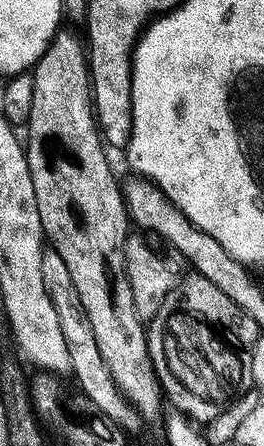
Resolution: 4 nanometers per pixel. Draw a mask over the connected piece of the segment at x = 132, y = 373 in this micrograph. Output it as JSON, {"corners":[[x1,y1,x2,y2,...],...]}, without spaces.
{"corners":[[68,29,58,31,53,38,53,44,33,68,31,76,34,99,27,112,27,154,45,238,48,246,54,247,52,250,66,263,67,270,75,280,79,301,83,301,87,321,91,321,91,329,95,329,95,341,99,341,99,353,103,353,103,359,107,361,114,381,121,387,125,398,146,420,153,419,157,414,162,414,163,394,158,382,158,373,153,368,153,360,149,353,151,339,145,336,146,324,137,312,133,286,128,277,125,251,131,238,129,204,125,202,123,183,121,187,112,165,109,164,110,152,107,150,101,128,97,126,89,57,82,36,80,39,75,32]]}

